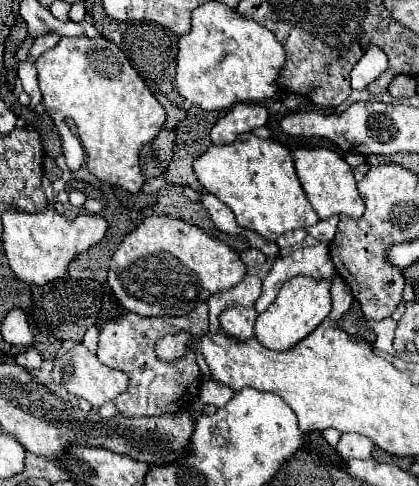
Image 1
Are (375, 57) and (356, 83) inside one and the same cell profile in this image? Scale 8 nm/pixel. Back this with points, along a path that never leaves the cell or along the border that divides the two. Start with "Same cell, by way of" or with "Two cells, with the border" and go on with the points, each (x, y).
Same cell, by way of (361, 70)

